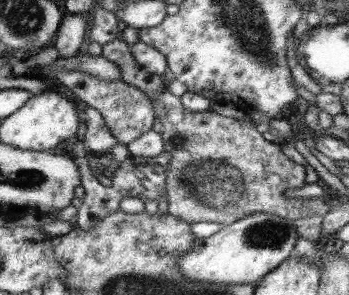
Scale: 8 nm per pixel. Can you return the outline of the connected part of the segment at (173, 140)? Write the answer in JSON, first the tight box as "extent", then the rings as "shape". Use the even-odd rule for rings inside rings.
{"extent":[101,37,332,225],"shape":[[[121,37],[113,39],[111,43],[102,46],[101,56],[119,66],[121,79],[129,85],[135,85],[137,89],[145,91],[151,99],[154,107],[154,128],[165,141],[165,153],[171,155],[171,160],[165,170],[165,183],[167,183],[168,213],[176,215],[190,223],[221,223],[231,225],[243,217],[256,213],[270,213],[290,220],[315,217],[315,215],[327,215],[332,207],[325,197],[299,197],[289,198],[285,196],[287,189],[299,189],[305,185],[305,167],[285,157],[285,163],[275,163],[277,157],[281,157],[279,142],[269,136],[264,136],[257,131],[258,121],[237,121],[231,117],[225,117],[207,110],[192,112],[185,109],[181,103],[181,97],[171,93],[168,80],[162,79],[154,73],[149,73],[140,62],[133,57],[132,46],[123,41]]]}

